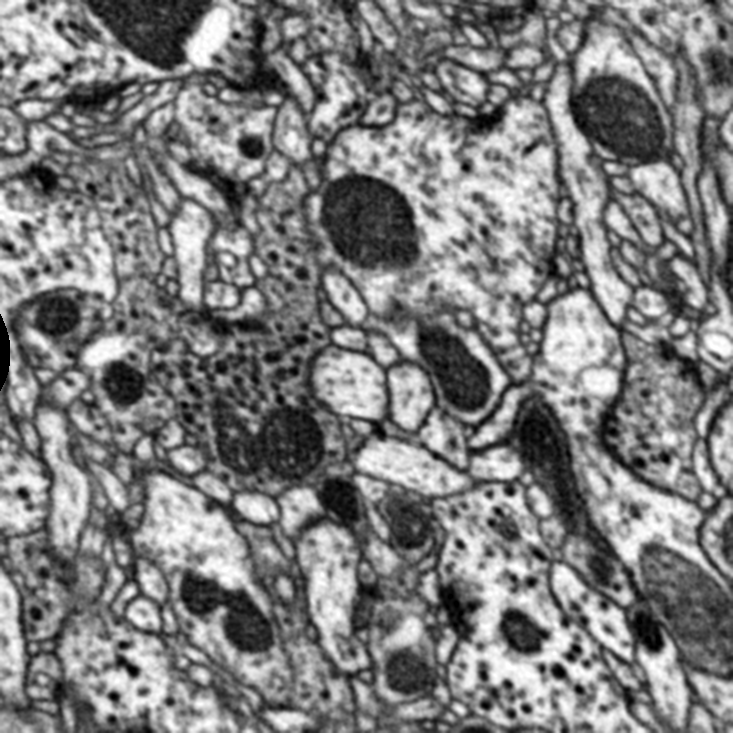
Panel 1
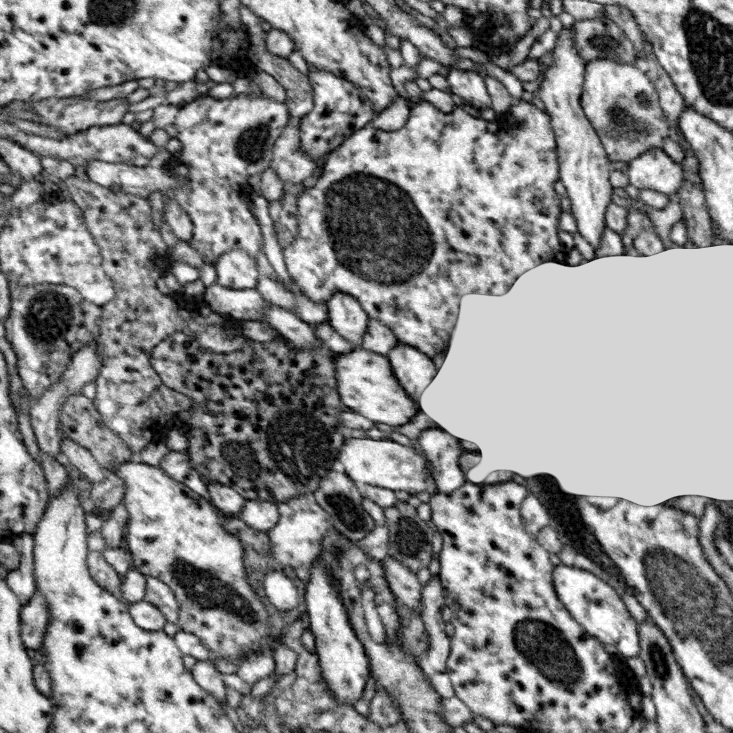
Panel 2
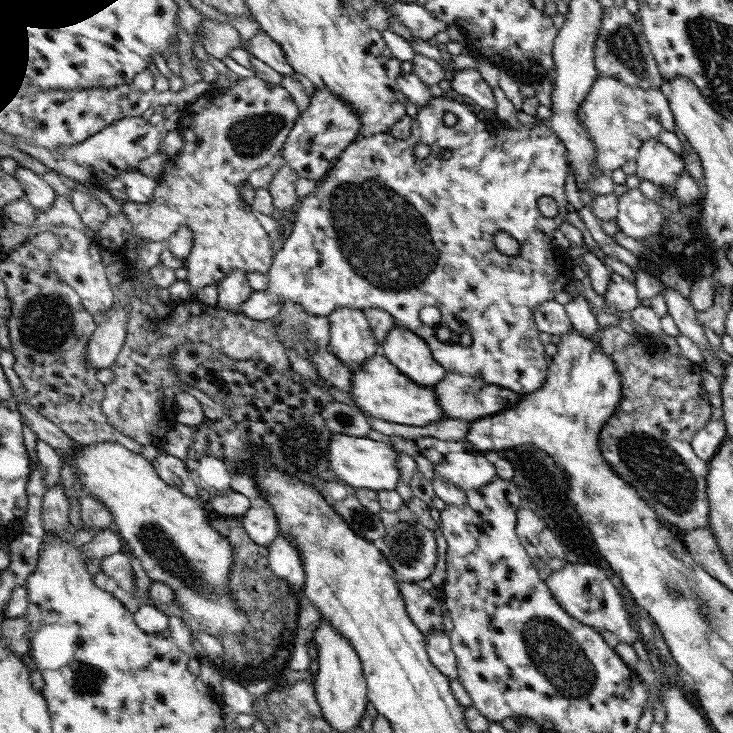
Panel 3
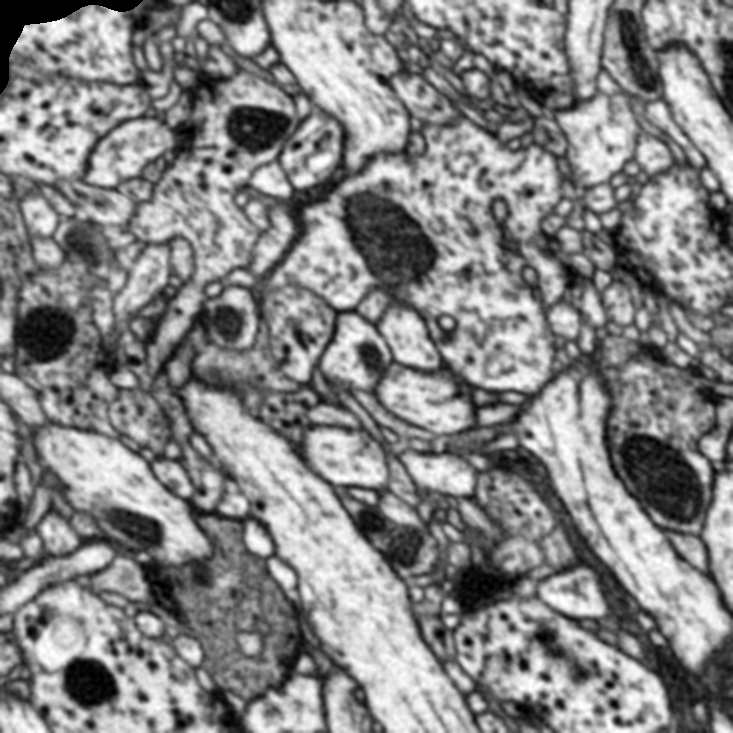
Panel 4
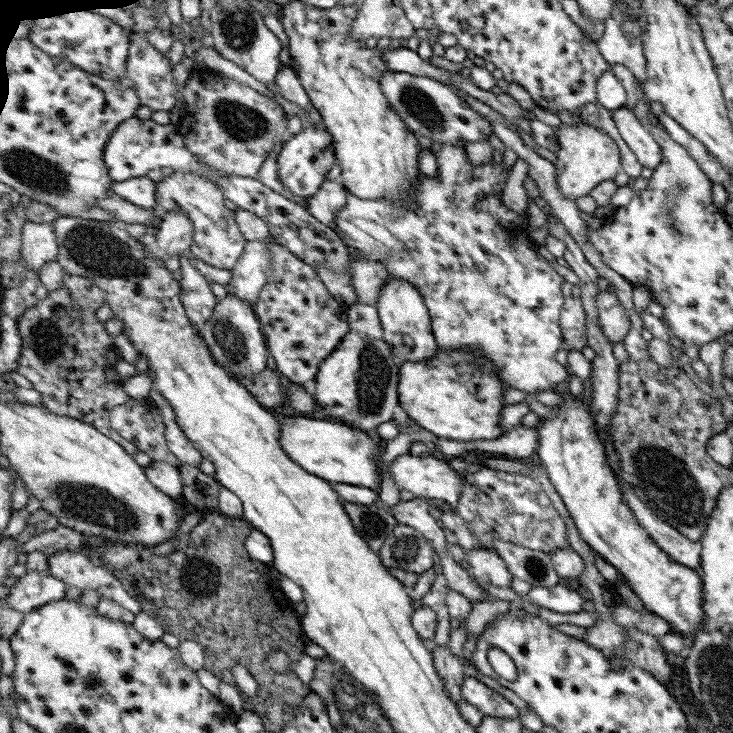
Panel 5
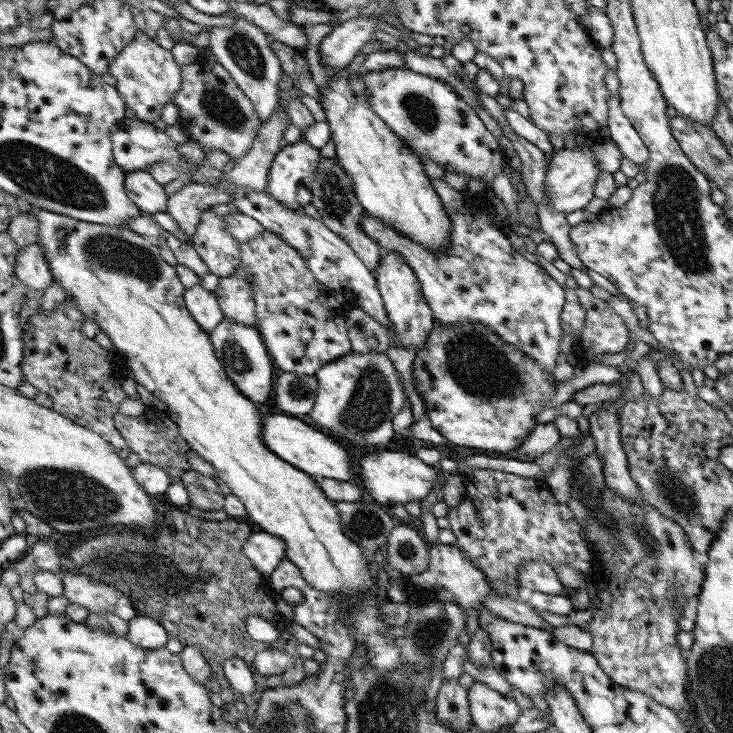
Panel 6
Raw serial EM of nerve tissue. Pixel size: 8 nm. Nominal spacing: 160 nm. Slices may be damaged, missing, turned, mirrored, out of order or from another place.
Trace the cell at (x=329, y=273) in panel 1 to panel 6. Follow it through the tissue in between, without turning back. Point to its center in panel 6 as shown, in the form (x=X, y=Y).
(x=358, y=396)

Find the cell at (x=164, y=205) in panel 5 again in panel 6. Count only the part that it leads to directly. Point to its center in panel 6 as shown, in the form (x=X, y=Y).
(x=216, y=246)

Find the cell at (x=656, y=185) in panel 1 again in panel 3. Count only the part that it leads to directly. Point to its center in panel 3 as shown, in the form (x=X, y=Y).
(x=656, y=164)

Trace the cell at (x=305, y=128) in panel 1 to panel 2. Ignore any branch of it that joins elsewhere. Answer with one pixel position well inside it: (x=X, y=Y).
(x=291, y=162)

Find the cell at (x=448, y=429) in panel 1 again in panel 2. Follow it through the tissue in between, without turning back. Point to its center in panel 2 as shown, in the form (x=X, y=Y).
(x=442, y=450)

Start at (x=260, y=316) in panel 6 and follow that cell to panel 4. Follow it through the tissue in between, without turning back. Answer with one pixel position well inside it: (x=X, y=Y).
(x=302, y=325)

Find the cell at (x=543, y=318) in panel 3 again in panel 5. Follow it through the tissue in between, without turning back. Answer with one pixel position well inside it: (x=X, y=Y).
(x=573, y=321)

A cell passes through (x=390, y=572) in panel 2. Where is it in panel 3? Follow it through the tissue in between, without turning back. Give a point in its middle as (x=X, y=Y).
(x=422, y=609)

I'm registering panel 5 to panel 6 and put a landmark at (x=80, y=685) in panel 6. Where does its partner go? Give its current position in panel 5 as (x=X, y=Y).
(x=80, y=685)

